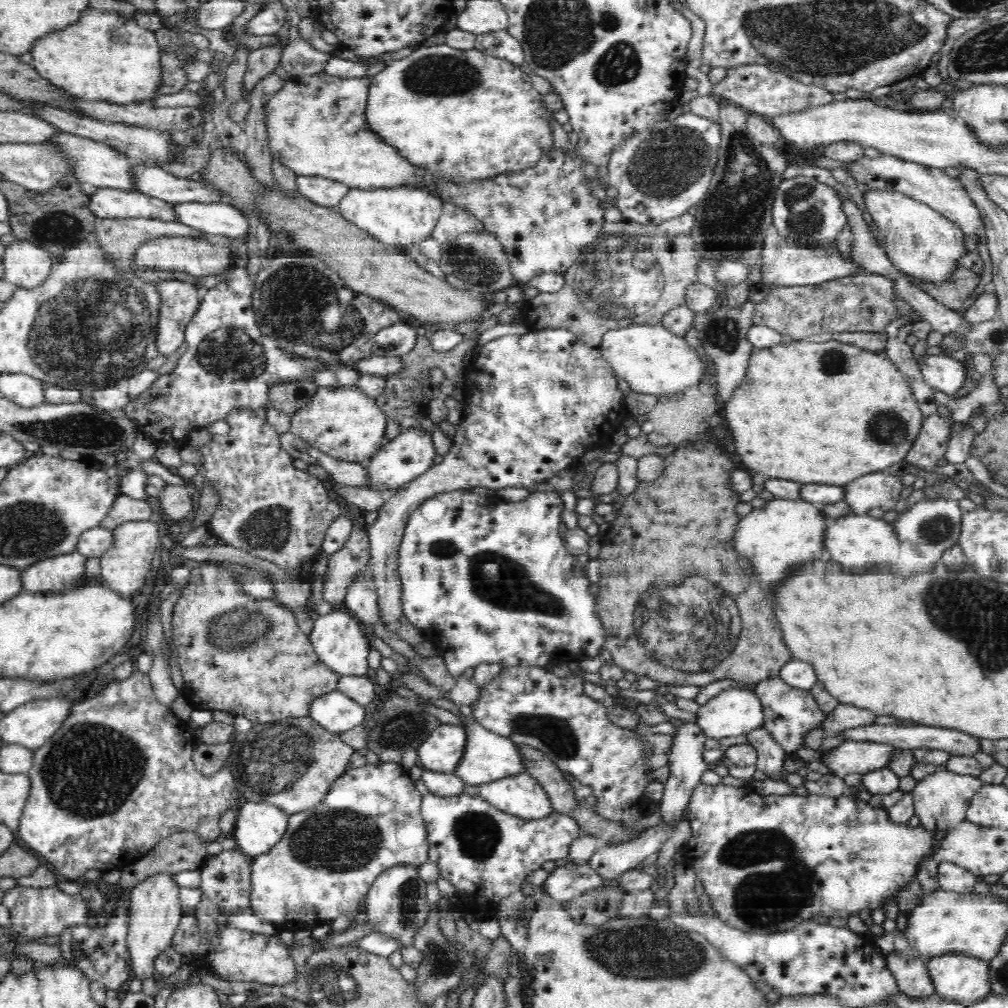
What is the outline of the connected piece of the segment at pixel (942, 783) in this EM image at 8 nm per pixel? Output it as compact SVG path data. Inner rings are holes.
M938 768L932 774L926 776L920 781L917 781L911 795L913 798L915 817L920 819L920 825L929 829L930 831L948 831L953 829L954 826L960 824L960 822L966 821L967 808L972 797L980 790L983 782L979 777L968 776L963 774L956 774L950 772L946 768Z

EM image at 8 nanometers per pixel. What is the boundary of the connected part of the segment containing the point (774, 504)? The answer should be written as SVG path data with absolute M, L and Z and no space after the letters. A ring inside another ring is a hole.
M768 497L767 502L738 521L733 534L733 549L750 563L760 588L771 599L771 590L788 572L814 558L824 558L828 519L820 507L805 499Z

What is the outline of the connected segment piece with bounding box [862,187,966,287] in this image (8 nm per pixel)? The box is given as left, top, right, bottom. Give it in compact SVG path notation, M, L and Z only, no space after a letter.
M862 187L868 214L879 229L879 239L889 260L900 272L926 285L948 285L957 274L956 260L966 252L964 231L932 207L902 193L881 192Z

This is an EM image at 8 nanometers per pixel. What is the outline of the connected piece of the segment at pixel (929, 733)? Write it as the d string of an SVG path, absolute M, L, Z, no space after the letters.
M874 723L872 725L858 726L852 730L839 732L843 736L844 741L869 741L878 743L894 744L894 747L899 749L914 749L914 748L928 748L944 750L952 756L966 756L974 757L975 754L981 751L978 738L955 729L944 729L941 727L925 726L915 724L912 726L879 726Z

